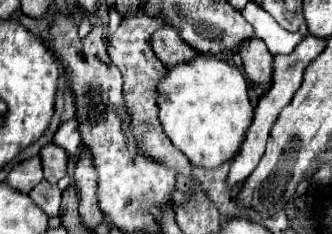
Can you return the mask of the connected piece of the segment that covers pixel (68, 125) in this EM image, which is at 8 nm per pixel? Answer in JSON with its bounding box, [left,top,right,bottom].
[54,120,80,156]

